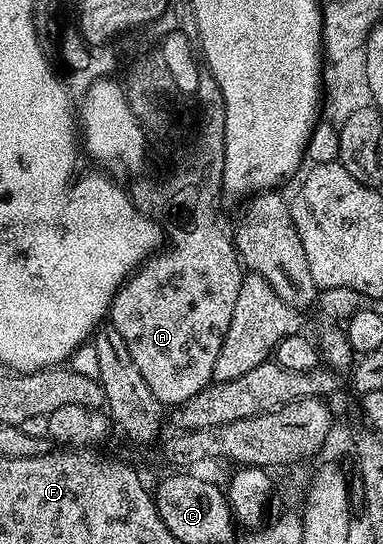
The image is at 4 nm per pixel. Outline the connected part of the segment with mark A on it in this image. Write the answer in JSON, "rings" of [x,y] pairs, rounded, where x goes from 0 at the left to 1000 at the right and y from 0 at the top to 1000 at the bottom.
{"rings":[[[493,421],[493,428],[462,428],[462,450],[439,445],[436,454],[386,472],[368,489],[326,515],[326,522],[305,533],[295,544],[295,559],[285,563],[279,577],[290,601],[321,616],[321,627],[332,631],[332,645],[342,645],[342,660],[352,660],[352,675],[384,697],[384,711],[394,711],[394,726],[418,737],[423,746],[460,748],[480,743],[504,726],[530,719],[559,699],[556,684],[567,673],[567,662],[582,638],[582,623],[593,616],[593,601],[603,601],[603,577],[614,572],[614,550],[624,550],[629,533],[629,513],[634,507],[634,482],[621,467],[616,449],[603,441],[601,430],[590,423],[574,428],[556,428],[556,421]]]}

